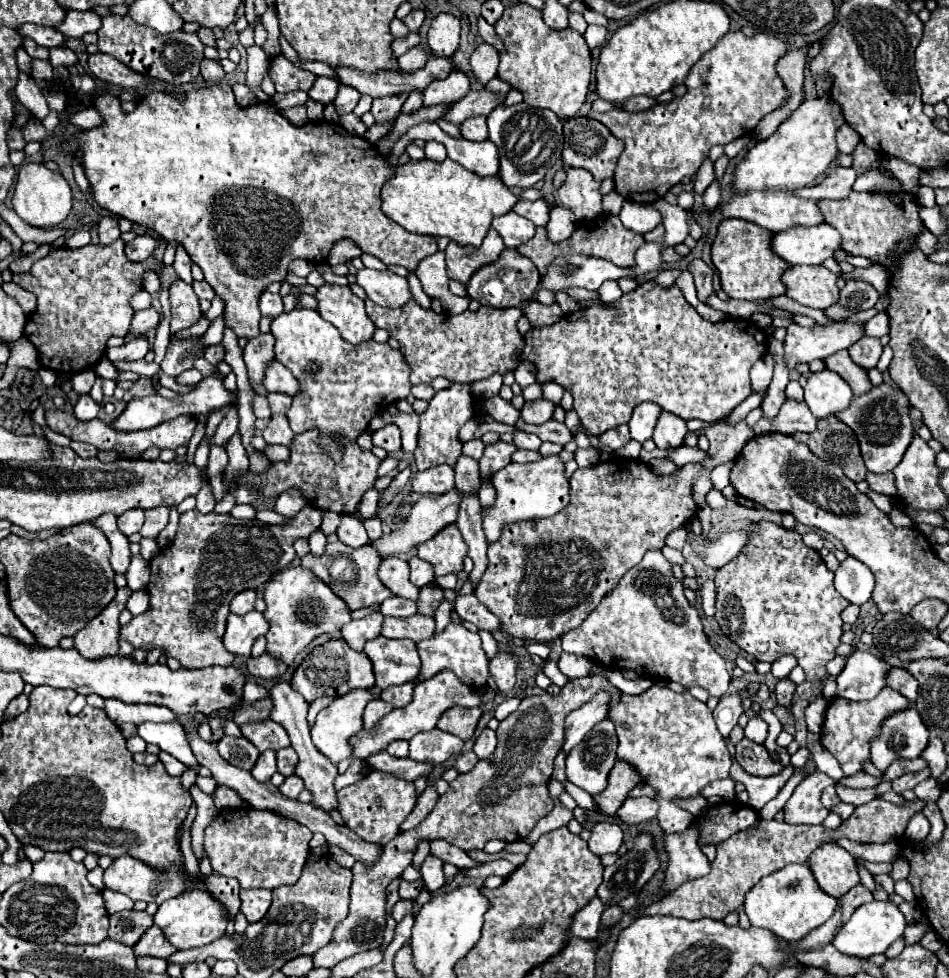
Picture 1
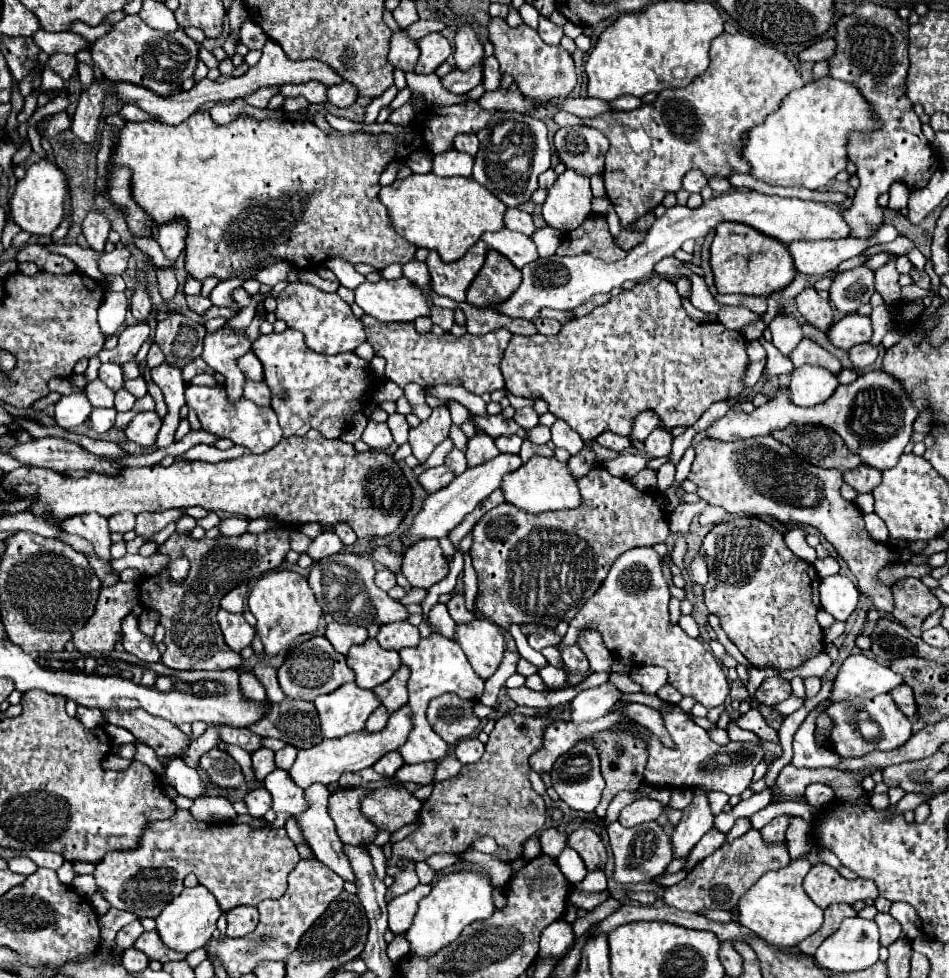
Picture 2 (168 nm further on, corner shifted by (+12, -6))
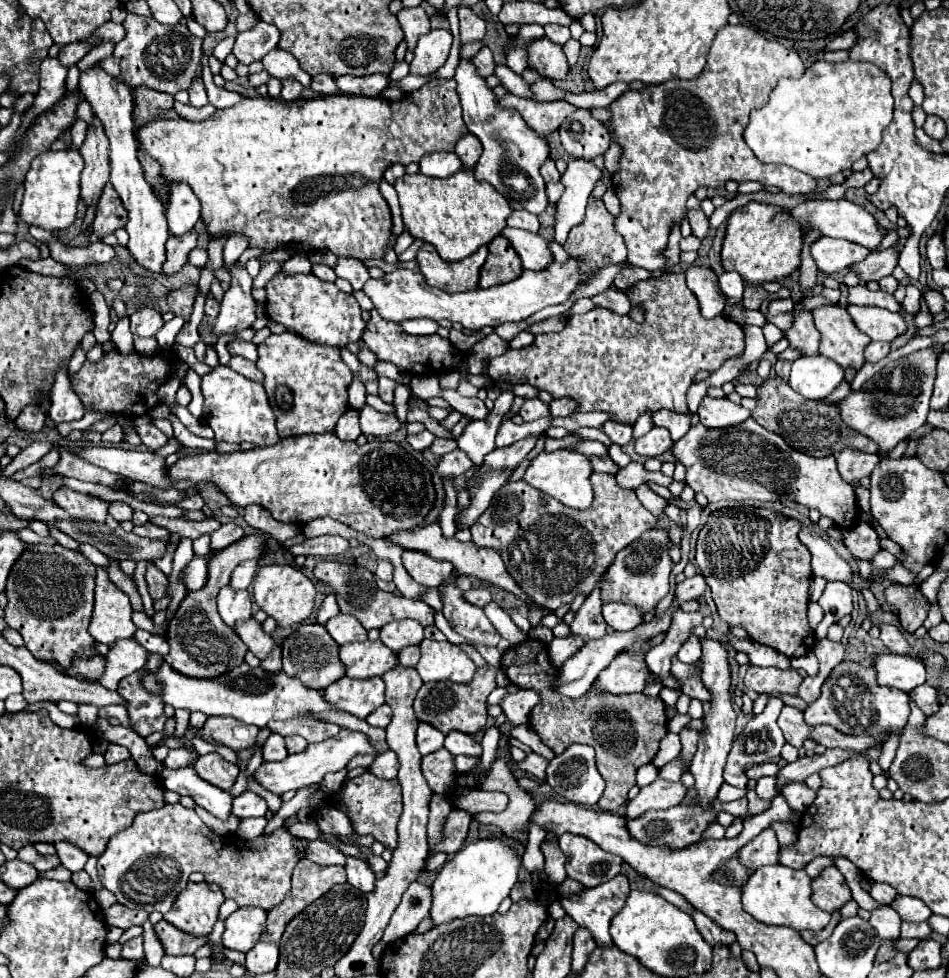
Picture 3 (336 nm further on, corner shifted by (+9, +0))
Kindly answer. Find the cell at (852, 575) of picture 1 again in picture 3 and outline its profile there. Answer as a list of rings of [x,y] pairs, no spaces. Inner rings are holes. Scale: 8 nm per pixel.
[[[829,581],[823,595],[817,601],[823,609],[823,620],[814,630],[815,637],[822,639],[827,636],[828,628],[837,623],[841,617],[849,615],[853,611],[853,597],[851,587],[843,581]]]

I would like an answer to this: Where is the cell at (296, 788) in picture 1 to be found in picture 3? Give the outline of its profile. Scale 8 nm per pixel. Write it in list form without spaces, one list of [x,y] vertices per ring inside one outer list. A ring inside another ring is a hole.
[[[245,791],[243,795],[233,799],[233,815],[239,819],[263,817],[265,813],[267,813],[265,801],[259,795],[255,795],[253,791]]]

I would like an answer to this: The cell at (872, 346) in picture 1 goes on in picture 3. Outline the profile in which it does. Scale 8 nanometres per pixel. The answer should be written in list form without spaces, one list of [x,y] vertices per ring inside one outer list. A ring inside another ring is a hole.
[[[871,341],[867,345],[867,349],[865,349],[865,359],[875,363],[875,361],[881,361],[883,357],[887,357],[887,353],[889,353],[889,343],[885,343],[885,341]]]

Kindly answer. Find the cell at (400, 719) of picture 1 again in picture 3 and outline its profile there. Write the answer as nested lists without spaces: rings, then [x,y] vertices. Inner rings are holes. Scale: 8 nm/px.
[[[341,729],[337,737],[321,741],[321,743],[311,743],[301,753],[289,755],[285,761],[279,761],[279,763],[267,763],[267,761],[263,761],[261,767],[253,773],[253,779],[259,785],[263,785],[267,791],[281,795],[281,793],[291,791],[291,789],[301,789],[301,787],[307,787],[307,785],[321,783],[323,777],[325,777],[325,773],[345,769],[347,763],[351,761],[351,757],[357,755],[357,753],[377,755],[377,751],[369,745],[369,741],[367,741],[367,737],[363,733]]]

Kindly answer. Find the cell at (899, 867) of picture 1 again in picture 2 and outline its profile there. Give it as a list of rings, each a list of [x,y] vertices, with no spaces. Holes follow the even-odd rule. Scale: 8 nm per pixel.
[[[826,863],[812,865],[804,879],[806,893],[818,903],[818,907],[826,909],[832,903],[856,903],[860,899],[876,899],[878,889],[874,881],[844,879],[834,867]]]

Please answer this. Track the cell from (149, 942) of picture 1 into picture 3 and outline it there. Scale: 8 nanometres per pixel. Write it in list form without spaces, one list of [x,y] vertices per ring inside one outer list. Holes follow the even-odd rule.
[[[161,919],[155,925],[155,931],[157,931],[167,955],[193,955],[199,947],[203,947],[209,941],[209,935],[191,937],[191,933],[179,933],[179,929],[175,929],[175,925],[167,925],[165,919]]]

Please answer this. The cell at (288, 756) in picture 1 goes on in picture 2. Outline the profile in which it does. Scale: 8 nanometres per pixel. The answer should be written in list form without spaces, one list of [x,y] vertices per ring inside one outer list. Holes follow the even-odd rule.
[[[292,745],[284,747],[282,751],[276,751],[276,759],[274,759],[276,761],[276,767],[288,771],[288,767],[292,767],[292,763],[296,759],[296,753],[298,753],[298,749],[292,747]]]

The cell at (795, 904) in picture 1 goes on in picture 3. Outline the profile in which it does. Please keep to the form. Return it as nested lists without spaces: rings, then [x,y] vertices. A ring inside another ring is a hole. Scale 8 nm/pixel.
[[[783,865],[759,867],[743,885],[743,909],[765,925],[783,925],[795,931],[821,931],[829,923],[831,915],[811,901],[811,893],[811,877],[803,869],[799,871]]]

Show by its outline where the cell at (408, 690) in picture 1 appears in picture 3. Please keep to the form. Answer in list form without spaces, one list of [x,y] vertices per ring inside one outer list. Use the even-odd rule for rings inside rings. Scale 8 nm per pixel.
[[[411,645],[411,647],[407,647],[407,649],[403,649],[403,651],[399,653],[399,661],[401,661],[401,665],[405,665],[405,667],[415,667],[417,661],[419,661],[419,657],[421,657],[419,645]]]

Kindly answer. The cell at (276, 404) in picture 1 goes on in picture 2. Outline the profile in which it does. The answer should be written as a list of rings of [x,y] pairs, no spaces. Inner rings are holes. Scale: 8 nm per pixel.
[[[248,381],[244,383],[244,397],[252,399],[252,403],[260,405],[260,407],[270,407],[272,395],[270,395],[270,387],[266,383],[256,383],[256,381]]]

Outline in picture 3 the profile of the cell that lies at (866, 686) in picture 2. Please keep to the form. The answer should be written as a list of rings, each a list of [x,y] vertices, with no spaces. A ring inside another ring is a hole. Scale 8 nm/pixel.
[[[877,655],[873,665],[877,667],[879,685],[899,687],[901,691],[909,693],[925,683],[925,665],[915,657]]]

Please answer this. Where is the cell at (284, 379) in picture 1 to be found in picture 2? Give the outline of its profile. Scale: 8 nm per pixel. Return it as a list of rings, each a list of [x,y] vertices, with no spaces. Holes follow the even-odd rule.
[[[248,351],[246,355],[242,355],[238,359],[238,367],[242,369],[242,373],[248,377],[248,379],[256,379],[256,381],[264,381],[264,367],[260,363],[260,359]]]

